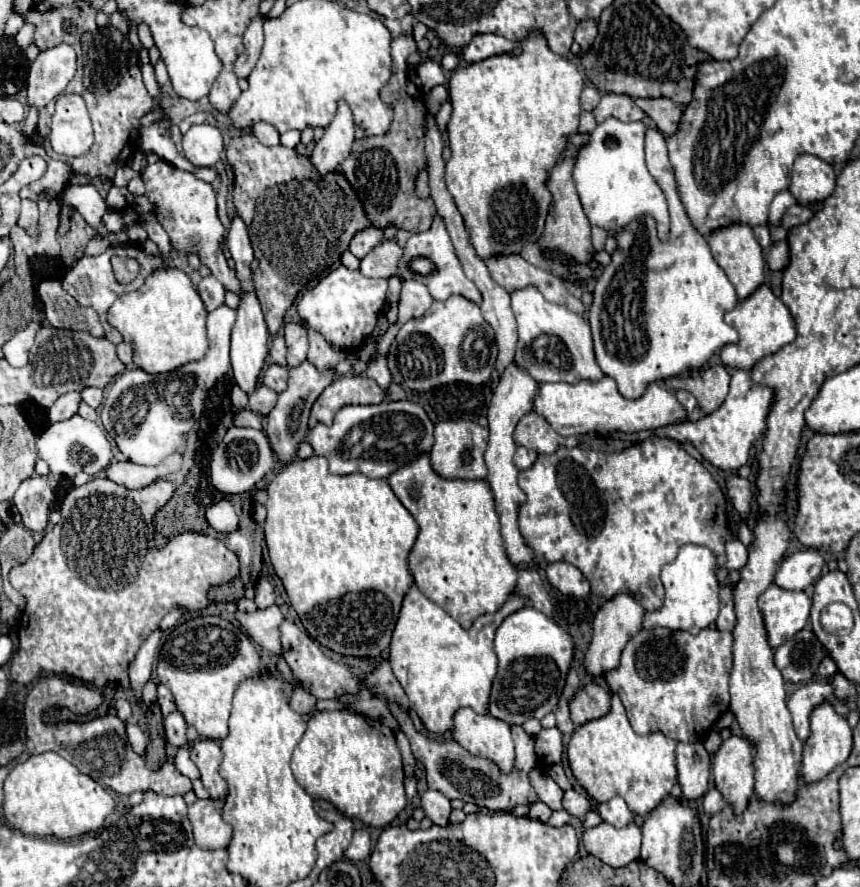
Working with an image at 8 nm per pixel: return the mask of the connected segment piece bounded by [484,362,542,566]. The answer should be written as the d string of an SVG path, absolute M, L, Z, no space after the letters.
M512 362L502 378L500 384L494 390L492 402L488 406L488 428L490 428L490 440L488 440L488 448L486 448L486 466L488 466L488 484L494 492L494 500L496 500L496 510L500 514L500 524L502 524L502 538L504 538L504 546L506 546L506 554L508 560L516 566L536 566L534 554L532 550L526 546L524 538L520 536L518 530L518 522L516 522L516 510L518 506L526 500L524 492L518 488L516 484L516 476L518 476L518 468L512 462L512 456L516 452L516 442L514 442L514 428L520 422L520 418L528 412L532 412L532 402L536 398L536 394L540 392L540 384L536 378L532 378L528 374L528 370L516 366L516 362Z

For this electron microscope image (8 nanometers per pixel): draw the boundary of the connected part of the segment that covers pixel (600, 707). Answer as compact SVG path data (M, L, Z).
M590 682L586 686L582 686L572 702L570 702L570 718L576 726L596 720L600 716L604 716L610 708L610 692L602 690L598 684Z

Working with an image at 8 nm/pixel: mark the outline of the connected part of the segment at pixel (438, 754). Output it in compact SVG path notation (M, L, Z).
M386 702L386 706L392 712L392 716L398 720L400 730L410 740L414 758L424 762L428 788L442 792L450 800L460 798L464 802L472 802L472 804L476 804L480 808L486 808L486 810L492 810L492 812L498 812L498 810L510 812L520 804L532 806L532 804L538 802L538 794L534 792L532 782L530 782L530 772L534 768L538 768L538 756L534 752L534 738L528 736L522 726L516 726L516 724L512 726L512 738L514 738L514 744L516 744L516 762L514 762L512 772L504 774L492 760L480 758L480 756L470 756L468 750L464 750L454 740L432 740L428 734L418 732L410 714L408 714L408 710L400 708L398 704Z

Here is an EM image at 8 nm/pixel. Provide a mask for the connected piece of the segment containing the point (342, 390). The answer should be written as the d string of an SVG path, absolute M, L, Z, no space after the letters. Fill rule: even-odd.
M366 376L338 378L316 400L316 404L312 408L312 414L310 414L310 428L316 426L316 422L322 422L322 424L330 426L334 414L342 406L380 404L384 398L386 398L384 390L372 378L366 378Z

